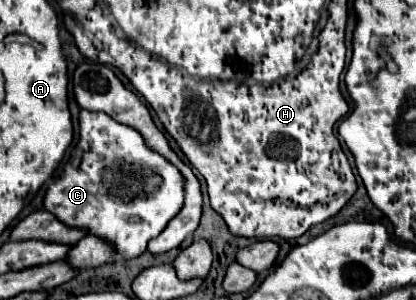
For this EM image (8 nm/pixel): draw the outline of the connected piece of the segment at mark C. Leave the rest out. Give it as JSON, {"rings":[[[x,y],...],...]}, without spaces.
{"rings":[[[81,109],[79,113],[79,141],[77,151],[71,153],[71,159],[65,163],[57,181],[47,187],[43,209],[53,213],[63,225],[75,229],[87,229],[89,235],[97,235],[113,245],[117,257],[135,259],[147,249],[147,241],[155,239],[165,225],[181,211],[183,207],[183,179],[181,173],[161,155],[149,151],[131,127],[113,123],[109,115],[93,113]]]}

